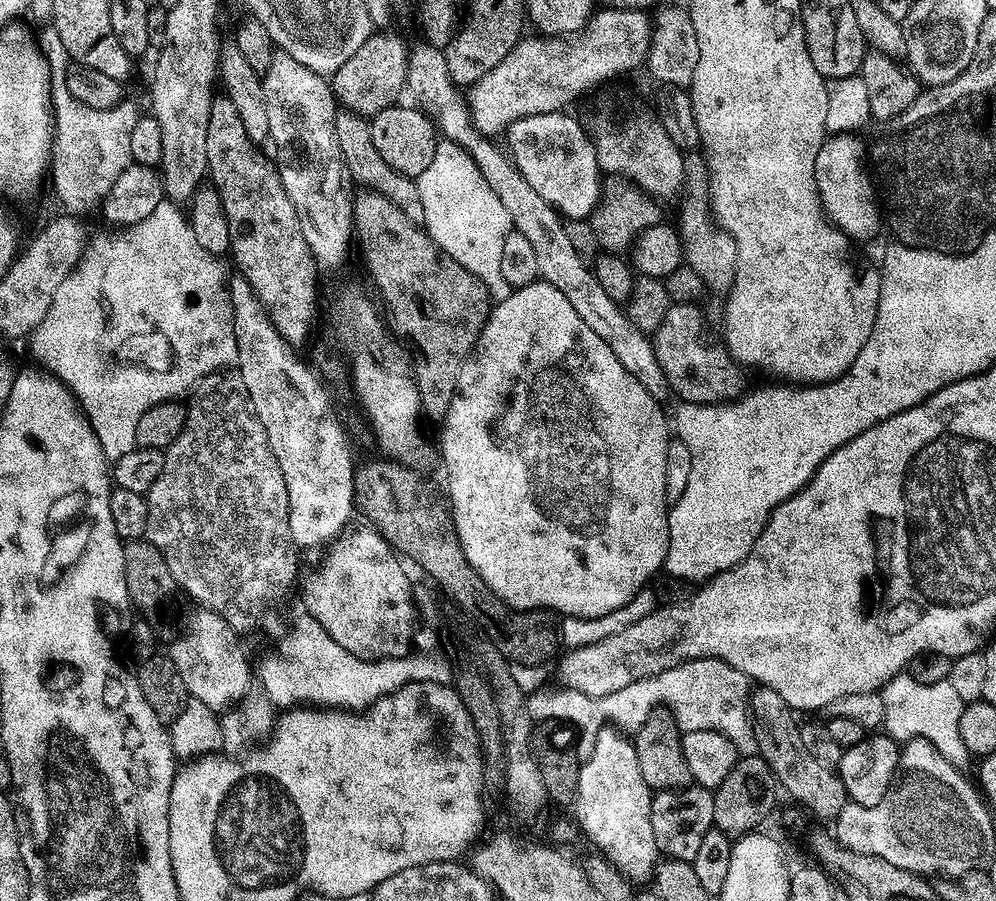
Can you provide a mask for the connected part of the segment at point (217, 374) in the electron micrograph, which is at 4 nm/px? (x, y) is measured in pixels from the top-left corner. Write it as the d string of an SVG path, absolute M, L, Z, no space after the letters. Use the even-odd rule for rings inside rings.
M217 370L202 378L192 389L186 400L188 413L186 426L182 434L164 452L162 474L154 478L154 486L147 492L148 517L146 518L146 537L151 547L157 548L164 559L164 567L172 577L173 585L177 589L185 588L198 604L217 612L238 634L245 634L268 612L271 604L276 604L292 588L296 580L296 555L298 549L290 534L290 506L286 494L286 478L282 478L282 466L278 466L278 458L274 458L274 450L270 450L270 442L266 438L266 430L253 410L250 394L246 394L246 382L242 382L239 371Z

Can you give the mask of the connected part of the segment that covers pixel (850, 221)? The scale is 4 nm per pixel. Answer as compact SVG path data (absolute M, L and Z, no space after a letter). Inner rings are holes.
M852 132L829 135L818 150L818 162L814 162L814 178L824 212L837 230L852 242L872 240L879 234L880 224L882 228L882 204L876 201L878 188L866 163L866 144L864 148L863 142L856 136L859 135Z

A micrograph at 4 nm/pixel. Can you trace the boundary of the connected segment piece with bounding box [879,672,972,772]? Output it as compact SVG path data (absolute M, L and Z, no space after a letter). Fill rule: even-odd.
M903 672L884 684L879 693L882 698L882 728L885 735L900 744L918 737L926 738L955 769L963 772L971 769L972 757L962 743L958 727L965 702L948 680L938 683L920 683L907 672ZM948 752L964 752L964 760L952 760Z

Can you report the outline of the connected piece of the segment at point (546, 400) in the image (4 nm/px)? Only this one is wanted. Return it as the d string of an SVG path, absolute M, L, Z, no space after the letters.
M545 282L527 284L515 289L510 298L499 301L493 307L478 342L472 348L472 353L465 358L465 364L458 377L456 393L450 402L450 410L442 421L442 431L438 436L438 441L440 441L441 450L444 451L444 472L448 475L446 496L451 503L453 526L456 528L460 546L466 554L470 566L474 566L474 570L478 570L482 582L486 582L486 586L490 586L490 590L494 590L494 594L498 594L498 598L502 598L502 602L506 602L517 610L547 610L553 614L559 614L561 617L577 616L587 620L602 618L602 614L610 614L614 610L626 606L626 602L630 602L638 593L645 591L649 581L664 568L664 559L668 553L668 509L670 507L666 498L666 450L670 439L670 420L669 417L668 420L664 417L660 406L662 406L661 401L651 396L638 378L634 378L634 375L622 366L617 355L602 342L601 338L598 338L598 335L594 334L593 330L590 330L589 326L586 326L585 322L582 322L577 311L570 306L569 299L554 286Z

